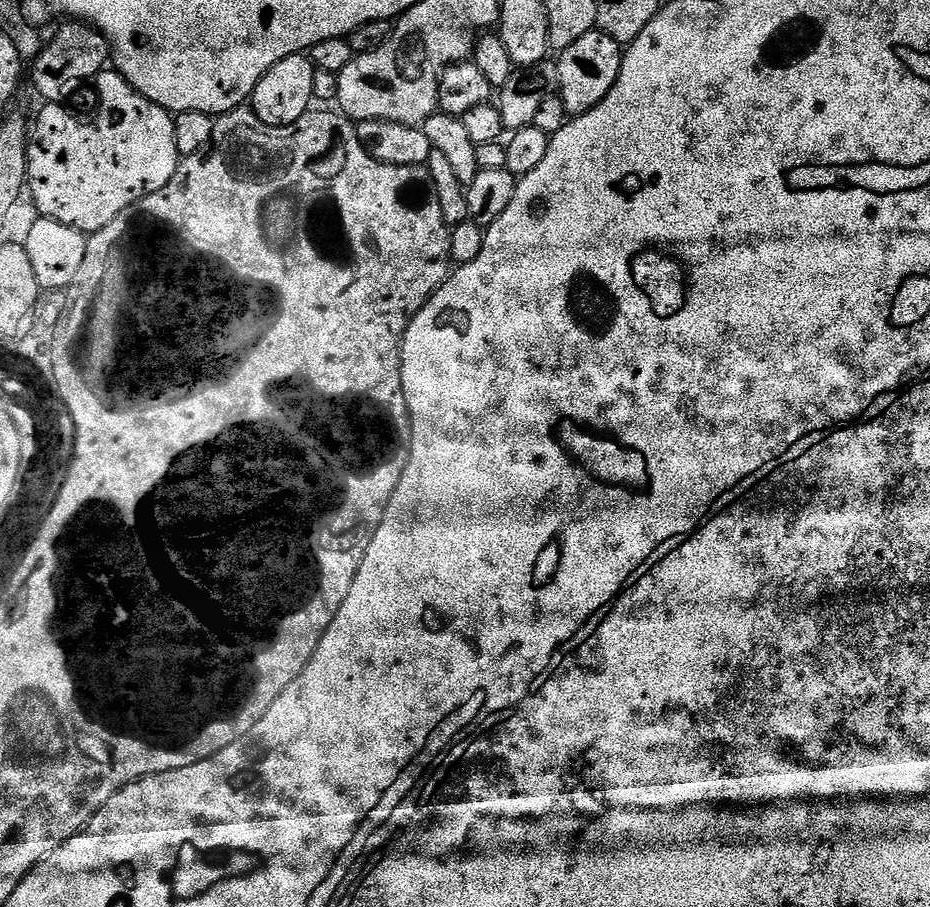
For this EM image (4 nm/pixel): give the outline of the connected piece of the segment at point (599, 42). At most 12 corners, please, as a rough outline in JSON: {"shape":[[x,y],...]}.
{"shape":[[599,30],[555,61],[569,117],[594,110],[618,82],[624,52]]}

